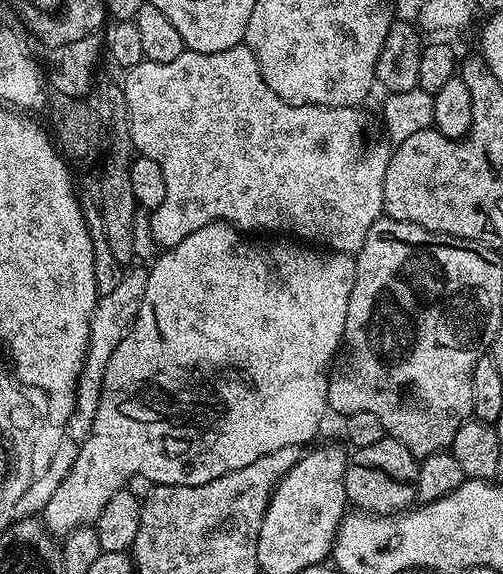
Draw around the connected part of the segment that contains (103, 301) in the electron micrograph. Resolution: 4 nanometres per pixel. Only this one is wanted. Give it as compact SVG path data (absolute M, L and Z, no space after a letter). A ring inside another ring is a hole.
M130 268L110 291L99 297L90 321L90 343L86 349L86 359L82 361L82 371L78 377L76 388L76 404L72 406L72 416L64 424L64 429L75 444L81 443L92 428L92 420L96 416L96 404L100 404L100 392L104 380L104 368L108 368L108 360L112 360L112 352L116 352L116 344L130 331L136 312L140 308L140 300L144 296L144 288L148 284L148 273L145 269Z

